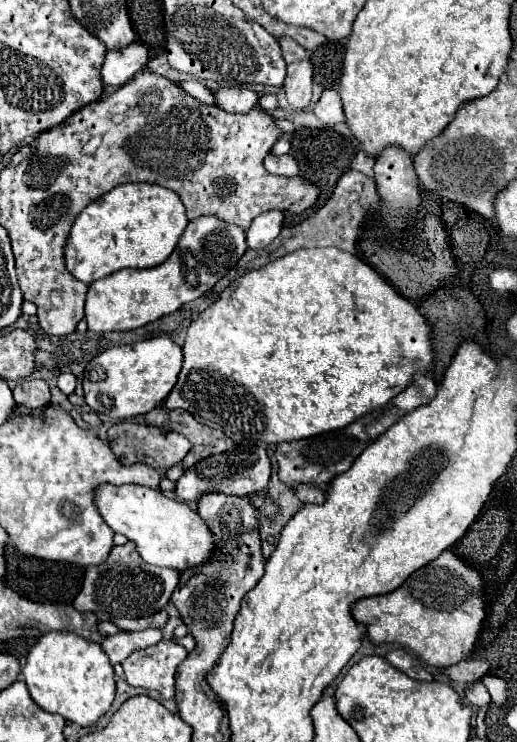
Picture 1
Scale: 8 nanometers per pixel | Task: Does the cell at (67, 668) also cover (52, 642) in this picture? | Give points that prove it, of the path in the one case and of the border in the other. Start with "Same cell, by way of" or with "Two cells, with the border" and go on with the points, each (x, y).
Same cell, by way of (60, 656)

